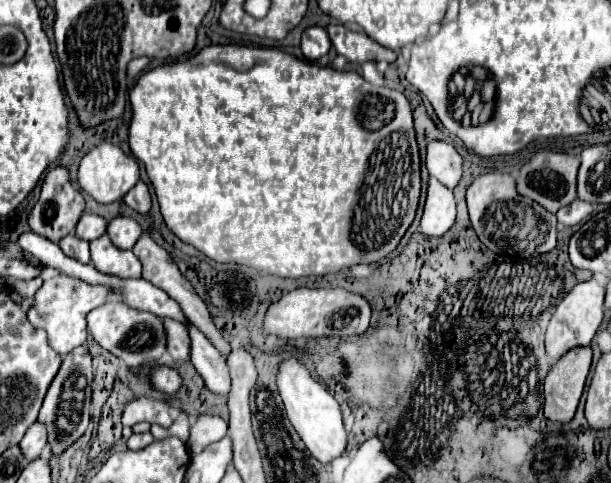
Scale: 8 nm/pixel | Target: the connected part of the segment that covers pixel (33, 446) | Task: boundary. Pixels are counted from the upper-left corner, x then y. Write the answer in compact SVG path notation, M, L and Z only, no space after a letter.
M38 422L32 424L32 428L28 428L26 436L18 444L18 448L20 448L22 456L26 458L26 462L36 460L44 446L46 446L46 432L44 432L44 424L38 424Z

